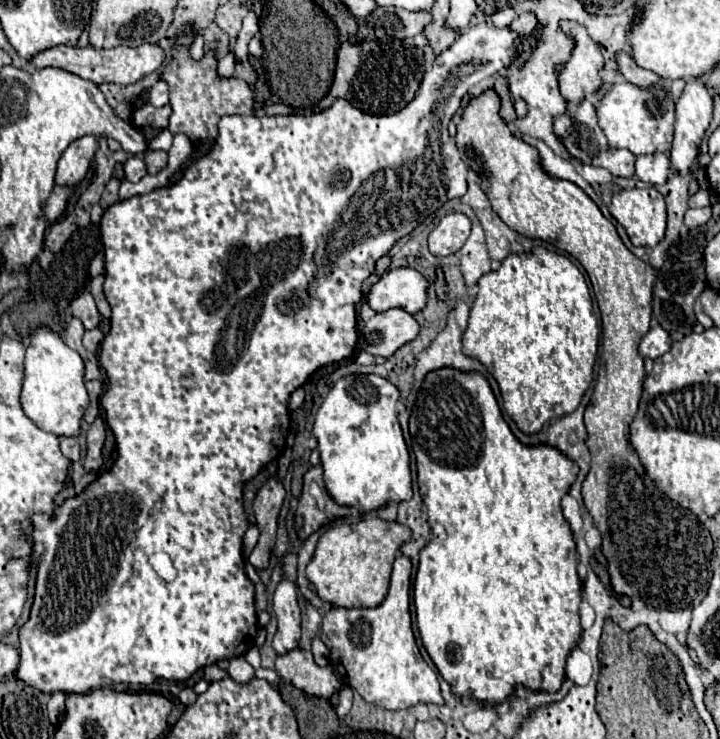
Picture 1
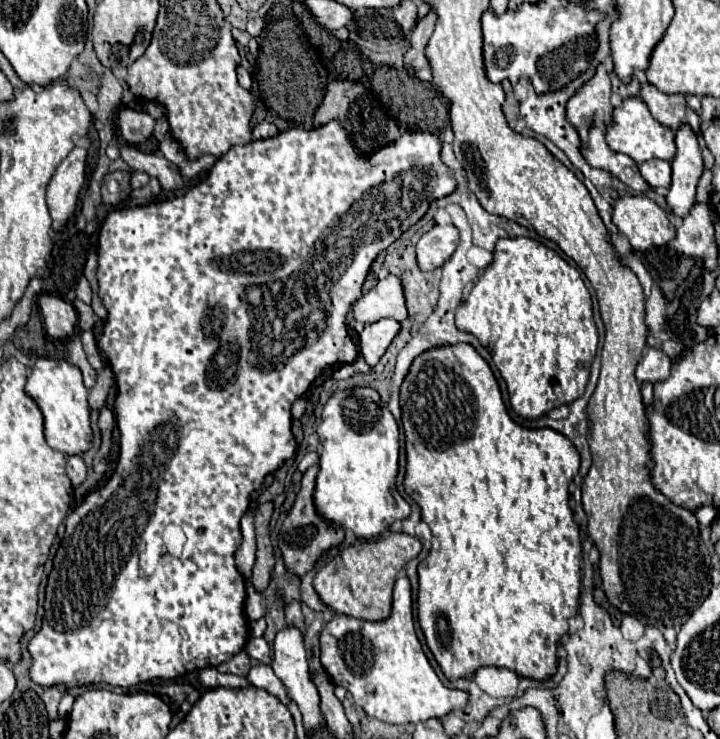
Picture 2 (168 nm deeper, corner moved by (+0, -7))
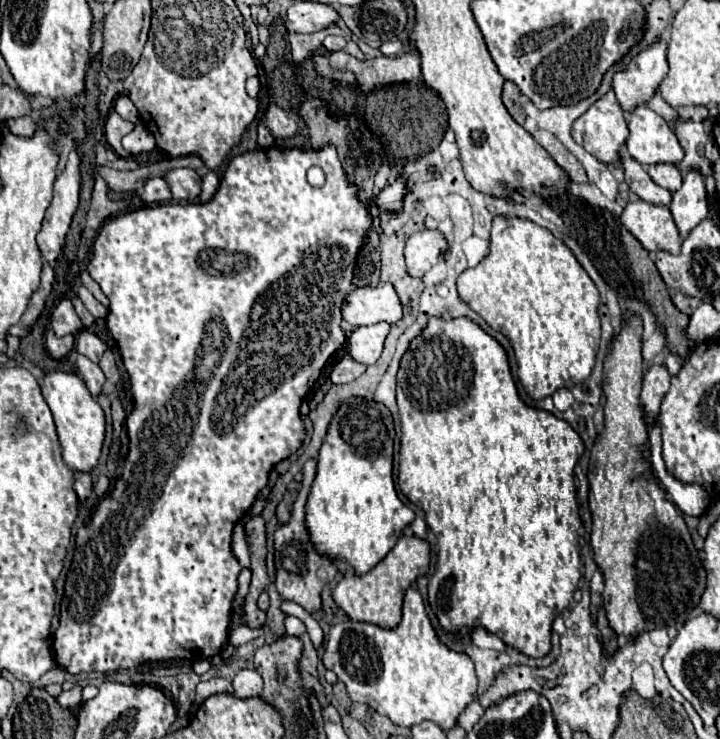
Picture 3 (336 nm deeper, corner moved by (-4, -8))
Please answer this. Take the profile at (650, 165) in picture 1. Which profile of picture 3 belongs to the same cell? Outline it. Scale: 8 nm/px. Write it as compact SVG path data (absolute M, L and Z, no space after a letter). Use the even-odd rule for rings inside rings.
M652 164L646 168L646 172L658 186L662 186L670 192L676 192L682 186L682 174L678 172L678 168L674 164Z

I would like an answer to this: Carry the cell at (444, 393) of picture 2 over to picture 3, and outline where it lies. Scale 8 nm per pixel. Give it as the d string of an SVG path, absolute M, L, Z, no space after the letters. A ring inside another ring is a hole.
M466 316L460 318L428 318L424 330L410 342L408 350L400 360L398 370L398 388L396 400L400 410L402 422L402 436L400 436L400 470L398 470L398 486L402 494L416 506L426 512L426 524L438 538L438 568L428 584L428 600L432 610L438 616L438 622L448 632L458 632L460 628L474 628L484 626L504 644L540 658L550 652L550 630L552 622L564 608L570 606L574 590L582 578L580 574L580 546L578 546L578 502L576 502L576 488L574 488L574 466L584 452L582 438L572 430L572 426L556 418L552 412L528 406L516 388L516 382L510 372L508 354L502 344L486 334L476 322Z

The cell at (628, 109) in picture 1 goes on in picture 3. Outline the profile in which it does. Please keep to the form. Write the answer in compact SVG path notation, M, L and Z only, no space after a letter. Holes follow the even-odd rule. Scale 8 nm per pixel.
M638 106L630 114L630 136L626 150L642 166L670 162L678 164L684 158L684 150L668 122L652 112L648 106Z

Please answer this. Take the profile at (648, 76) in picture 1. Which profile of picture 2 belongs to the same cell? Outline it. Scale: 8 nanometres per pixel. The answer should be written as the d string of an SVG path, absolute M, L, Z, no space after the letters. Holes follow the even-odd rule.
M644 83L640 89L642 101L648 105L656 121L670 129L678 129L682 123L688 123L692 129L700 131L700 117L686 105L684 95L666 95L660 93L654 85Z

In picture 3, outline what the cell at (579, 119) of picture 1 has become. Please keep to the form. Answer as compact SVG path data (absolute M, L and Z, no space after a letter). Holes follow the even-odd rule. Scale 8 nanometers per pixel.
M622 158L622 168L626 174L626 184L642 200L656 204L656 206L668 206L672 202L672 192L656 186L652 178L648 176L648 172L634 158Z

